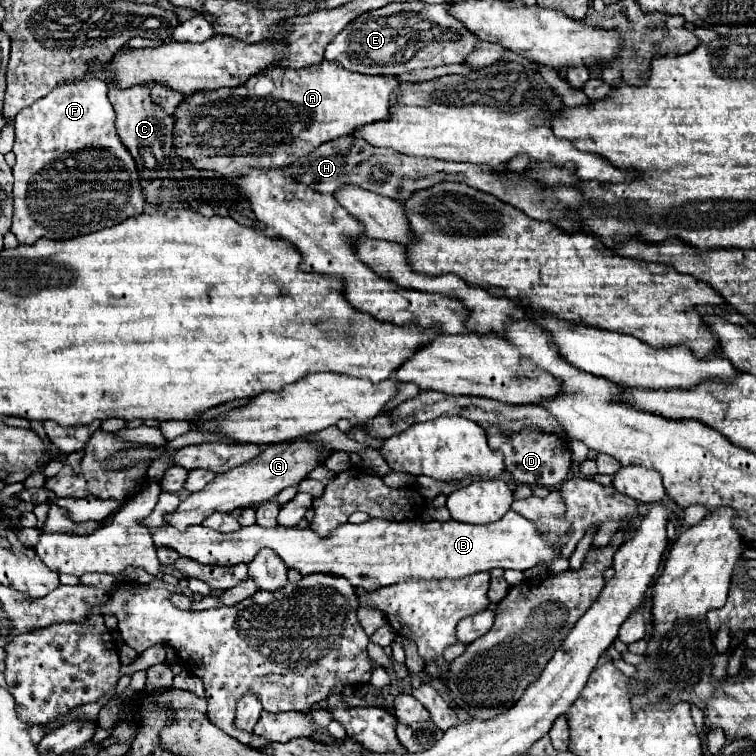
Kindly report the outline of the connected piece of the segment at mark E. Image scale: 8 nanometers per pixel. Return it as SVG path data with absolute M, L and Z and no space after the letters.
M394 3L378 11L362 13L358 19L354 19L332 43L328 43L324 59L338 61L342 67L354 73L398 75L424 67L462 63L476 43L478 37L468 33L460 21L450 17L448 3Z

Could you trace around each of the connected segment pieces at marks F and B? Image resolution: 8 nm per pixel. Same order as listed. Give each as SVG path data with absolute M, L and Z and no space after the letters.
M88 79L88 81L74 81L74 83L64 83L58 85L52 93L48 93L44 99L36 101L34 105L22 109L16 119L16 141L14 141L14 155L16 155L16 165L14 165L14 221L10 231L16 235L20 245L34 245L40 237L46 239L72 239L78 235L94 233L112 225L118 225L126 221L128 217L140 215L144 211L144 201L142 201L142 191L140 191L140 181L138 181L138 169L134 165L134 159L130 153L126 153L126 147L122 141L118 141L118 133L114 129L114 109L108 101L108 87L104 81L98 79Z
M160 493L160 499L154 507L154 511L142 521L142 525L150 531L154 547L168 547L178 551L180 557L190 557L198 563L204 565L238 565L238 563L250 563L258 551L262 549L272 549L288 569L296 569L300 575L310 575L310 573L332 573L334 577L346 577L355 588L364 588L367 592L375 591L388 585L396 585L406 579L414 581L424 581L424 579L462 579L466 575L474 575L480 571L490 571L494 567L500 569L518 569L526 571L538 563L550 565L558 553L552 551L548 545L546 537L536 531L536 525L522 515L508 511L500 521L488 523L488 525L468 525L468 523L458 523L454 519L450 521L388 521L388 519L368 519L366 523L352 525L344 523L336 527L330 535L320 537L314 533L310 527L300 529L300 527L260 527L260 525L250 525L250 527L240 527L234 533L220 533L208 527L190 527L184 533L170 527L166 523L166 515L174 513L178 509L178 495L172 493Z

